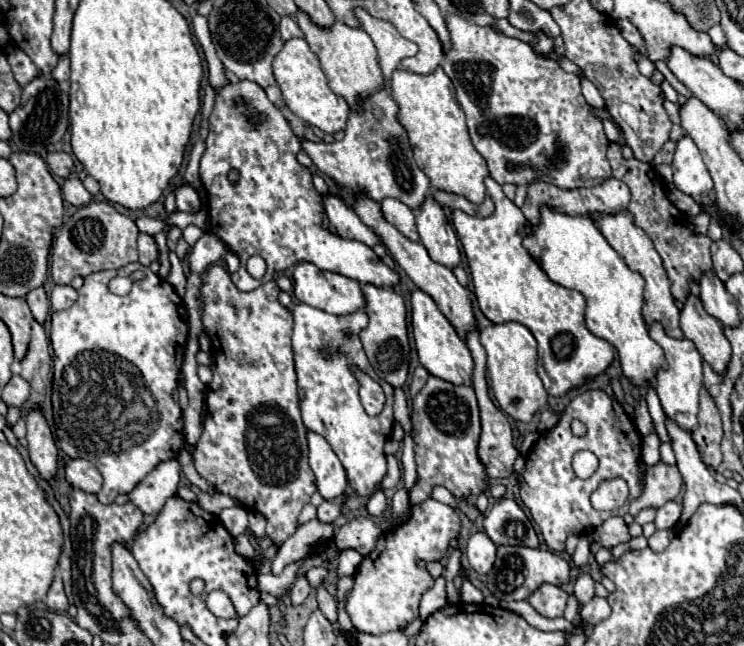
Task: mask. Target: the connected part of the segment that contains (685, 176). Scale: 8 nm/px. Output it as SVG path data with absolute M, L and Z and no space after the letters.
M684 135L676 145L672 171L674 171L676 187L694 199L712 193L714 189L712 177L700 157L700 151L688 135Z

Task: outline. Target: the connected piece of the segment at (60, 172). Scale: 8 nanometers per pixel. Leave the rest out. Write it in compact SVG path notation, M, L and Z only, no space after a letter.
M62 151L48 153L48 159L46 159L46 161L48 161L50 171L52 171L54 175L58 175L58 177L68 177L70 171L72 171L72 167L74 167L72 157L66 155L66 153L62 153Z

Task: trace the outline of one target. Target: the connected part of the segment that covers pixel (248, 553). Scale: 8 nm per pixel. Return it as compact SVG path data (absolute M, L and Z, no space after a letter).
M238 535L238 537L234 539L234 549L236 549L238 555L242 555L242 557L246 557L246 559L252 559L252 557L256 555L256 551L254 551L248 535Z

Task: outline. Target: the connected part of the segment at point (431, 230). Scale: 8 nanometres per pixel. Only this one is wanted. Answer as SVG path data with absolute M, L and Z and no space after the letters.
M428 195L418 209L416 225L422 245L428 249L428 255L436 263L442 263L450 269L460 263L456 231L450 223L446 229L446 215L442 211L442 205L432 195Z

